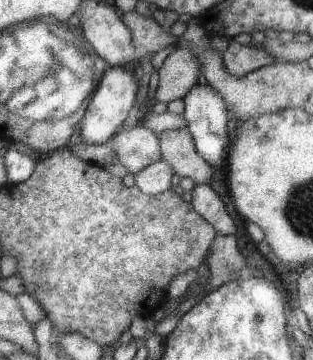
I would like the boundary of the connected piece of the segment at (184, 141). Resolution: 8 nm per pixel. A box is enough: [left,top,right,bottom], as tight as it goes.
[161,127,213,184]

